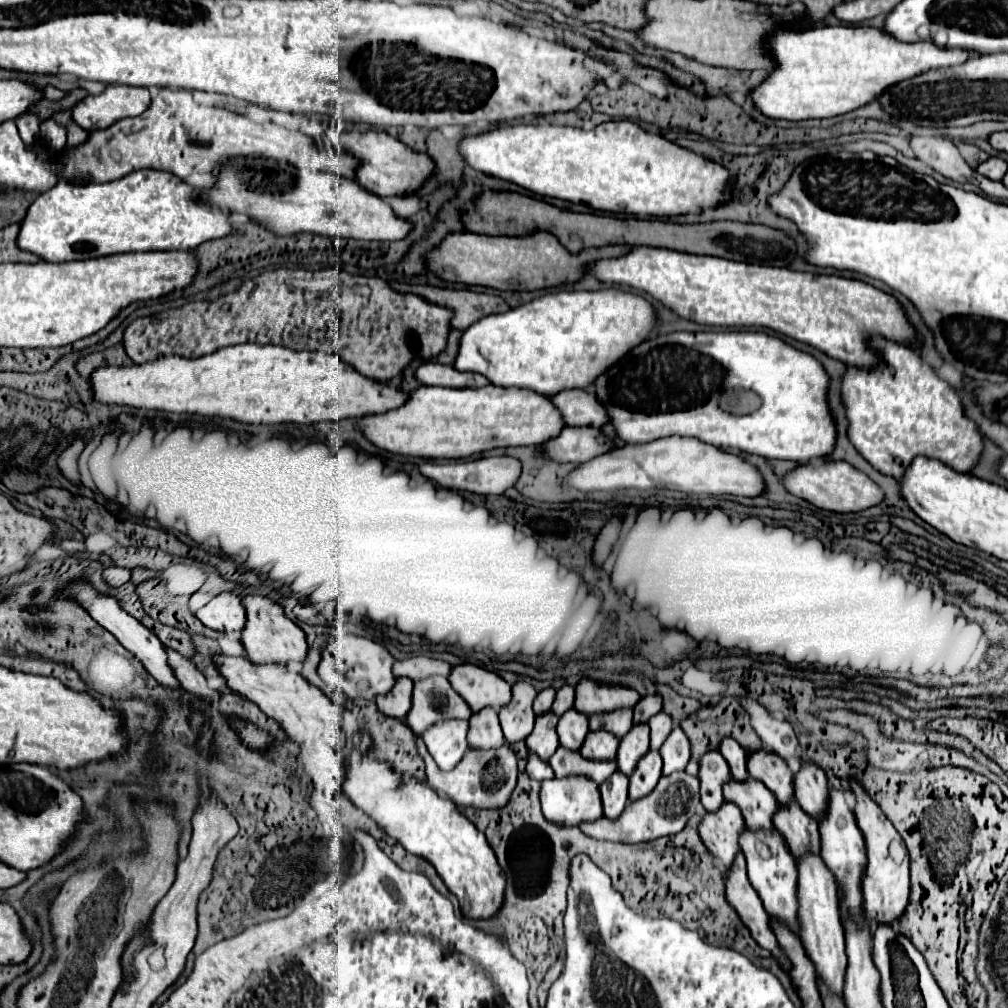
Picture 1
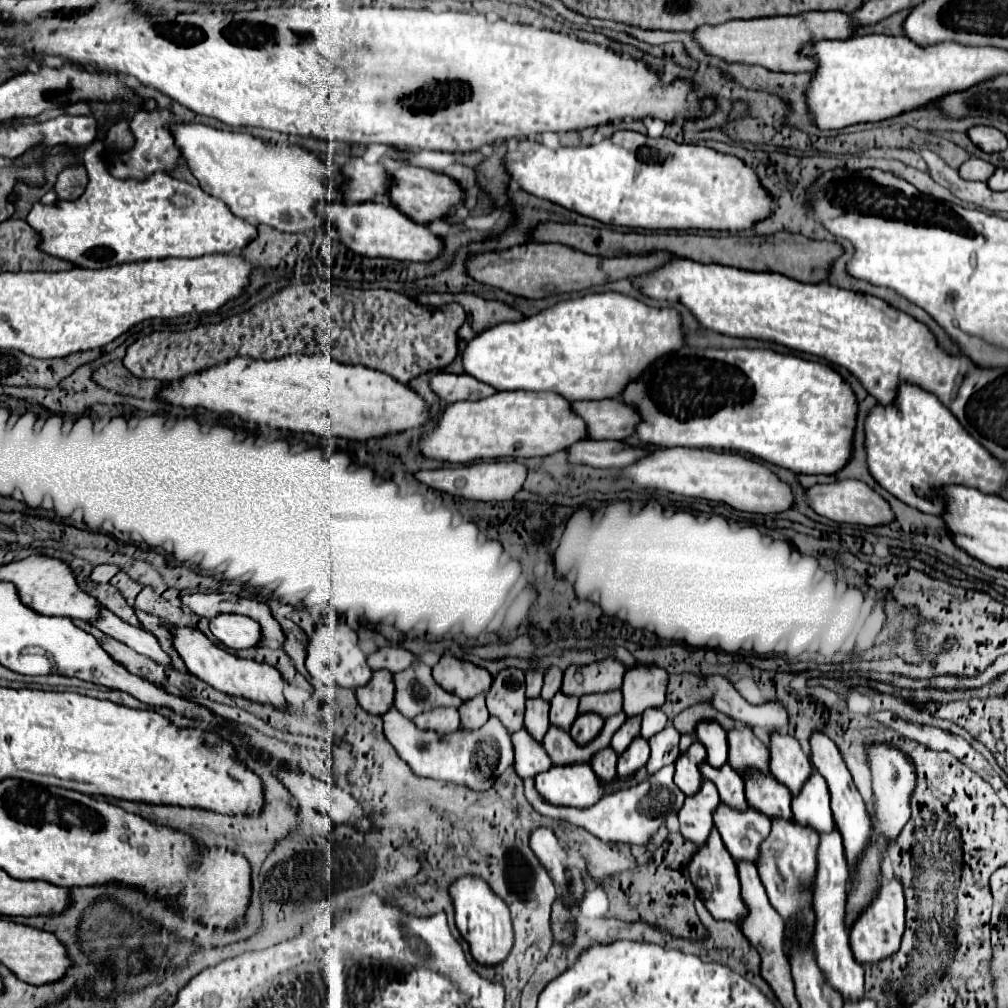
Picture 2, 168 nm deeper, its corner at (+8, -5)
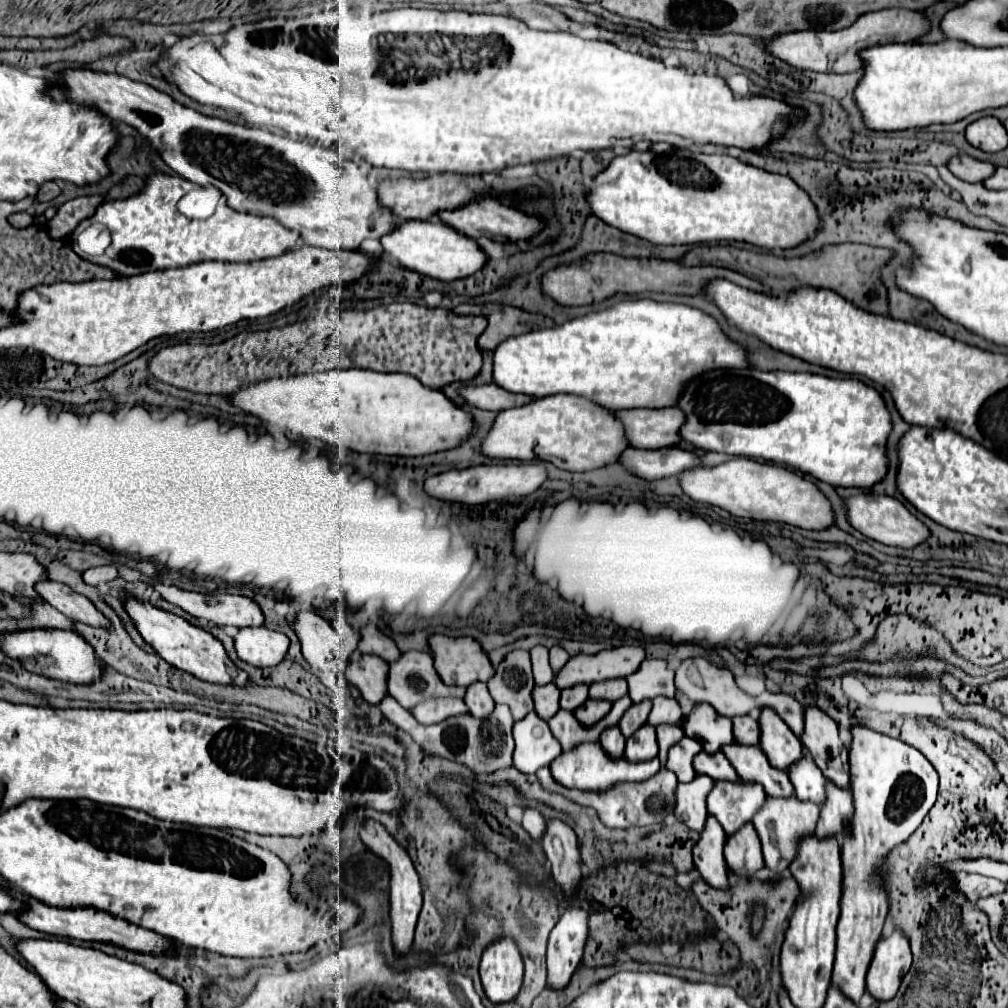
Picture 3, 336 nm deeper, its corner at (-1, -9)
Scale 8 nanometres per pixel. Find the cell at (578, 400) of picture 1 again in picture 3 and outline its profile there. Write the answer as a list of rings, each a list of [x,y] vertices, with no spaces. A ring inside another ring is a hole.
[[[678,407],[622,409],[614,411],[614,417],[624,425],[626,441],[640,449],[662,449],[678,443],[678,429],[684,423]]]

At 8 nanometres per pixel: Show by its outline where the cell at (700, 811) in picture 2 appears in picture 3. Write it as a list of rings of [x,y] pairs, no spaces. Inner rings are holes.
[[[696,775],[694,783],[678,783],[676,789],[676,809],[674,815],[682,819],[692,831],[702,833],[702,827],[706,825],[708,811],[706,811],[706,795],[710,793],[710,787],[714,787],[714,779],[706,775]]]

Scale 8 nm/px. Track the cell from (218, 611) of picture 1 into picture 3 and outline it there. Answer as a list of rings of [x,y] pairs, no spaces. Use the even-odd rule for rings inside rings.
[[[242,627],[234,637],[236,653],[242,661],[254,667],[278,665],[288,651],[288,637],[268,627]]]

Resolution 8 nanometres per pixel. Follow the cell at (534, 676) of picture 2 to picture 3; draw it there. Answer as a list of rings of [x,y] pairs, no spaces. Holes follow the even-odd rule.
[[[534,647],[530,651],[532,655],[532,671],[534,671],[534,681],[536,685],[546,685],[550,681],[554,681],[550,663],[548,663],[548,649],[546,647]]]

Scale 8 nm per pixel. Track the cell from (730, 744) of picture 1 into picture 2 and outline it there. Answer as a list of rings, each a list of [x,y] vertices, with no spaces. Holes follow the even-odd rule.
[[[699,721],[695,727],[695,737],[705,745],[707,761],[713,767],[721,767],[723,763],[727,763],[727,733],[717,721]]]

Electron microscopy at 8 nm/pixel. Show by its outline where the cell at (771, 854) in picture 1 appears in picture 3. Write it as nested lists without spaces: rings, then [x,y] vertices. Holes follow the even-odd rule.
[[[716,781],[708,795],[708,813],[724,827],[726,835],[738,833],[766,803],[766,793],[758,783],[728,783]]]

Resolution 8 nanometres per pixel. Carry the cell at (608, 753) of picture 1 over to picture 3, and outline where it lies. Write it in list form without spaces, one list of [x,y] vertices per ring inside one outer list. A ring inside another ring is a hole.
[[[588,699],[582,707],[578,707],[574,711],[576,719],[584,725],[584,727],[592,727],[594,723],[598,723],[598,719],[602,719],[608,711],[610,711],[612,703],[608,701],[594,701],[594,699]]]

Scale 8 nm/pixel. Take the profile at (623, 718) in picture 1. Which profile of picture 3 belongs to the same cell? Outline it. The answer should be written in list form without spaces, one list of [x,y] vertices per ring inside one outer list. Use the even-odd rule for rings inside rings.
[[[610,679],[590,685],[590,699],[606,699],[614,703],[614,699],[620,699],[626,693],[628,693],[626,679]]]

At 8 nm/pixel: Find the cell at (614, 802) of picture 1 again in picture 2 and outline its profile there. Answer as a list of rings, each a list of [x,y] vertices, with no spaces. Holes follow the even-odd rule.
[[[605,747],[601,751],[597,751],[593,755],[593,761],[591,761],[591,767],[593,771],[599,775],[599,779],[603,781],[613,781],[615,775],[617,775],[617,753],[611,749],[611,747]]]

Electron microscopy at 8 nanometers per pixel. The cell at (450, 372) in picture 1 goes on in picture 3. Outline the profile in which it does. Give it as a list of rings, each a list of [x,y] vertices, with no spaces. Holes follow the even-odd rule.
[[[490,383],[490,385],[466,385],[466,387],[460,387],[458,393],[468,405],[474,405],[478,409],[488,409],[488,411],[520,407],[532,399],[528,395],[504,391],[502,387],[498,387],[494,383]]]

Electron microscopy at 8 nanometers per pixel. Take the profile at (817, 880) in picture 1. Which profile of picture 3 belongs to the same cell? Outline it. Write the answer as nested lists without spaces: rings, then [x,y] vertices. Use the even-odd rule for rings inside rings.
[[[766,797],[766,805],[754,815],[754,827],[756,827],[760,843],[762,843],[764,863],[770,871],[774,871],[776,875],[782,875],[790,869],[790,865],[796,859],[796,853],[798,853],[802,839],[812,837],[816,831],[816,823],[820,817],[818,809],[820,809],[818,805],[802,803],[796,797],[792,797],[792,799]]]

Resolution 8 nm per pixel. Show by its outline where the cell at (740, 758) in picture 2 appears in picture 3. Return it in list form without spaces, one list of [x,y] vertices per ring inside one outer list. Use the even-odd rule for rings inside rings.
[[[744,715],[744,717],[734,717],[732,719],[734,723],[734,741],[740,743],[740,745],[758,745],[760,743],[760,725],[750,717],[750,715]]]

